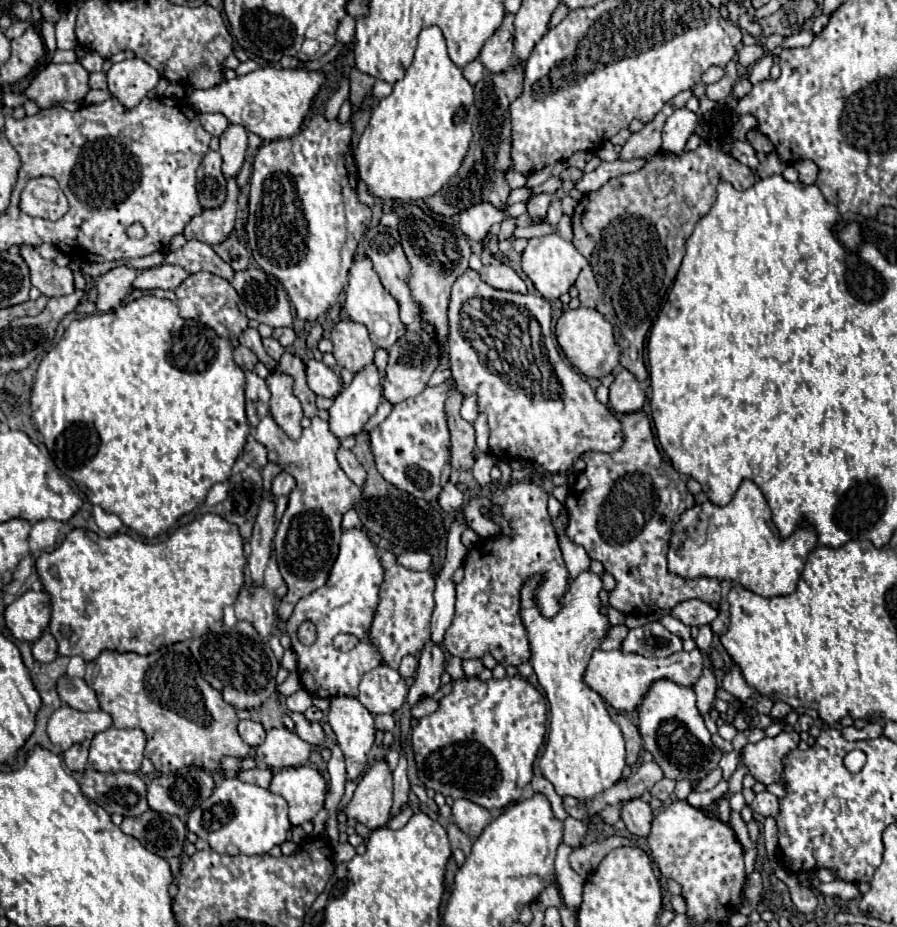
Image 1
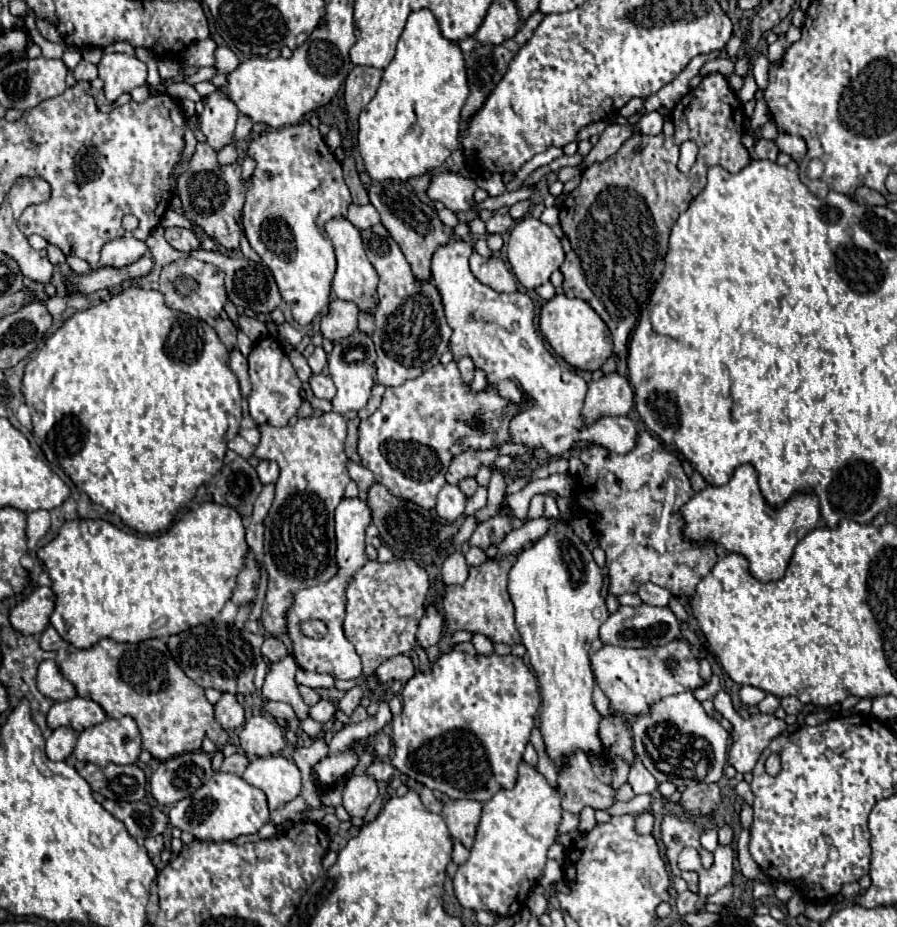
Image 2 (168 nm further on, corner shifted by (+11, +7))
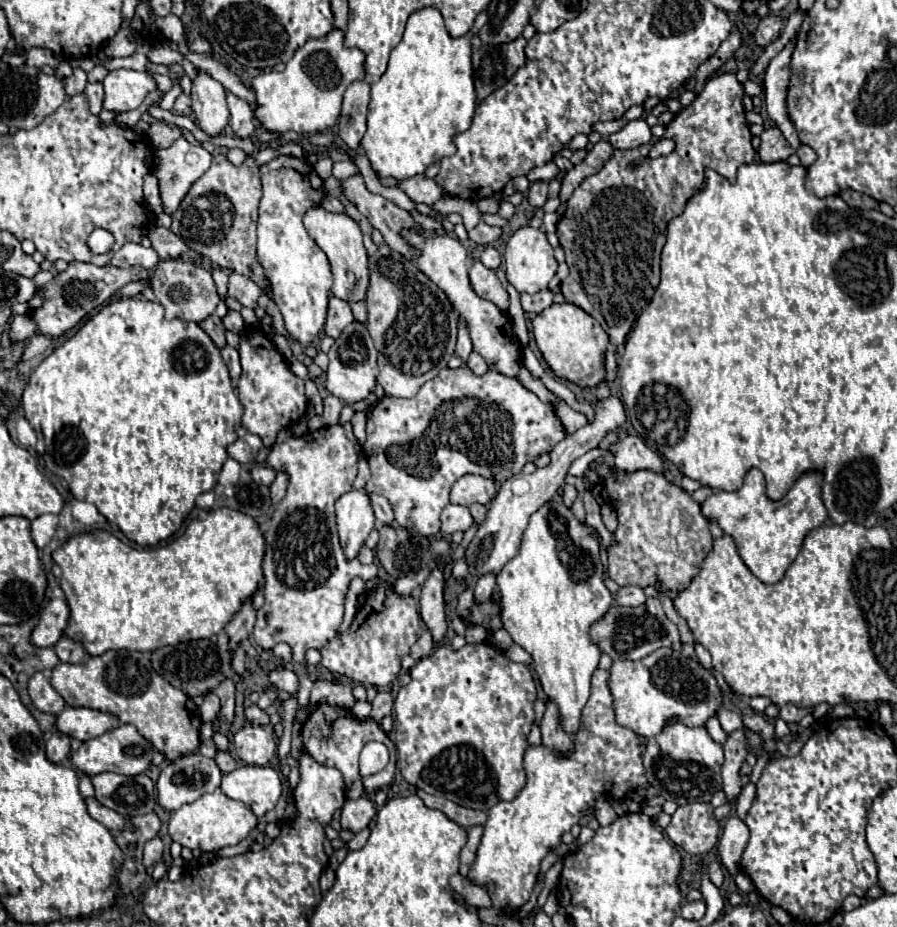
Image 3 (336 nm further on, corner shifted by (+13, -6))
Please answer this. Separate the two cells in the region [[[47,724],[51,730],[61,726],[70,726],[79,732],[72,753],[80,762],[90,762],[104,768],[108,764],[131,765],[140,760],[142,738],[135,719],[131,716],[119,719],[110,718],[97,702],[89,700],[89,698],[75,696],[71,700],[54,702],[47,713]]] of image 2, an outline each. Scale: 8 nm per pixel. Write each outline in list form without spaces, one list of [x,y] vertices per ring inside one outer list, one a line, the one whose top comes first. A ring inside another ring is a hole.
[[[75,696],[71,700],[54,702],[47,713],[47,724],[51,730],[61,726],[70,726],[80,734],[86,728],[105,722],[107,718],[107,713],[104,713],[97,702]]]
[[[131,716],[119,719],[108,717],[105,722],[83,730],[78,735],[78,740],[72,753],[80,762],[90,762],[101,768],[108,764],[131,765],[140,760],[141,743],[141,734],[134,718],[131,718]]]

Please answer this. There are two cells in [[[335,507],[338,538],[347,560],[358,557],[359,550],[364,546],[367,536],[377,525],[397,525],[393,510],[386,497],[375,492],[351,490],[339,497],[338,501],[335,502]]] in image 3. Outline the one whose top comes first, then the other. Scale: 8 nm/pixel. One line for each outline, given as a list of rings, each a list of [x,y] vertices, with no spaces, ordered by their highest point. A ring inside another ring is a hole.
[[[351,490],[339,497],[335,507],[341,548],[347,560],[355,559],[369,533],[377,527],[368,492]]]
[[[368,492],[368,500],[371,503],[377,525],[397,525],[393,510],[391,509],[391,505],[388,503],[386,497],[375,492]]]

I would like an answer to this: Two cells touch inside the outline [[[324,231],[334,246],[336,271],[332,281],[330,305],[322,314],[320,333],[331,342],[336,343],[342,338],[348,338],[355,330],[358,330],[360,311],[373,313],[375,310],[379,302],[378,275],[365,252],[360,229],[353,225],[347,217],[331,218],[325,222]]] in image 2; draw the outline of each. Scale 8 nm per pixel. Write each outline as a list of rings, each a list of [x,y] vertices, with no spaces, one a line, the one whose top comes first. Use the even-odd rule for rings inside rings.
[[[340,217],[331,218],[331,220],[325,222],[324,231],[326,237],[329,237],[330,242],[333,243],[336,256],[332,296],[354,302],[360,308],[360,311],[373,313],[377,302],[379,302],[377,294],[378,275],[365,252],[360,229],[353,225],[347,217]]]
[[[331,296],[330,305],[322,314],[320,333],[333,343],[348,338],[358,330],[359,313],[360,308],[354,302]]]

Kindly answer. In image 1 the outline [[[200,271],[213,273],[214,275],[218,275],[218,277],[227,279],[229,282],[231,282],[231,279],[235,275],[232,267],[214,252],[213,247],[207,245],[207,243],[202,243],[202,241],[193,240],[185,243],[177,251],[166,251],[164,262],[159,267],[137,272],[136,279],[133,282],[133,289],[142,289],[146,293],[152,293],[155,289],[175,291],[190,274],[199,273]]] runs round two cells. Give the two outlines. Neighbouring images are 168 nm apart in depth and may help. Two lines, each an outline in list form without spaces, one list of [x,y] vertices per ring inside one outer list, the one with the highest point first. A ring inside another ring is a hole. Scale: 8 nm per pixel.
[[[188,241],[177,251],[166,251],[163,264],[180,265],[191,274],[200,271],[213,273],[229,282],[235,275],[232,267],[214,252],[214,248],[202,241]]]
[[[162,264],[137,272],[133,289],[142,289],[146,293],[152,293],[155,289],[175,291],[190,274],[180,265]]]

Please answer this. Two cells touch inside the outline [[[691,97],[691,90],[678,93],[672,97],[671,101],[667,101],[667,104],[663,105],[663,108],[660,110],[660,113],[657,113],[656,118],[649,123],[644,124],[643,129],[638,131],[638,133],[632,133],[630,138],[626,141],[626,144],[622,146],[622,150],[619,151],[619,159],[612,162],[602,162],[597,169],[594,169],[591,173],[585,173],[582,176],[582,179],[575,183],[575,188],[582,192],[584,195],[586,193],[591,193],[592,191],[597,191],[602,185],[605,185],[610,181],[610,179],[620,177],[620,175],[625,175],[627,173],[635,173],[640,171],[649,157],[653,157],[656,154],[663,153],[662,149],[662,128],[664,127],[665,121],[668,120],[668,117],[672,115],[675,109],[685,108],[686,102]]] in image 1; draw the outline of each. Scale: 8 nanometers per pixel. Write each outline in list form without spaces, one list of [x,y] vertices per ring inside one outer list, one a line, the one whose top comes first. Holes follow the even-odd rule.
[[[687,90],[672,97],[671,101],[667,101],[653,121],[644,124],[643,129],[638,133],[630,135],[626,144],[622,146],[622,150],[619,151],[619,159],[649,158],[663,153],[662,128],[665,121],[675,109],[685,108],[690,97],[691,90]]]
[[[634,158],[629,160],[616,159],[612,162],[602,162],[597,169],[594,169],[591,173],[585,173],[582,179],[575,183],[575,188],[582,192],[591,193],[597,191],[602,185],[605,185],[610,179],[620,177],[627,173],[635,173],[640,171],[644,165],[646,165],[649,158]]]

